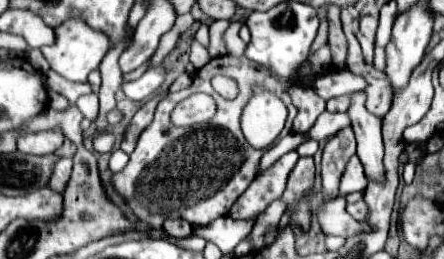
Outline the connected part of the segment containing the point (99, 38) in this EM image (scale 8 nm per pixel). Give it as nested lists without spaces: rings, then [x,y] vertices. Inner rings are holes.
[[[79,18],[65,20],[63,24],[55,26],[55,44],[41,48],[49,66],[57,74],[61,74],[63,78],[73,80],[73,82],[87,82],[89,72],[99,68],[107,50],[109,50],[109,36],[103,34],[101,30],[93,30],[85,20],[79,20]]]

